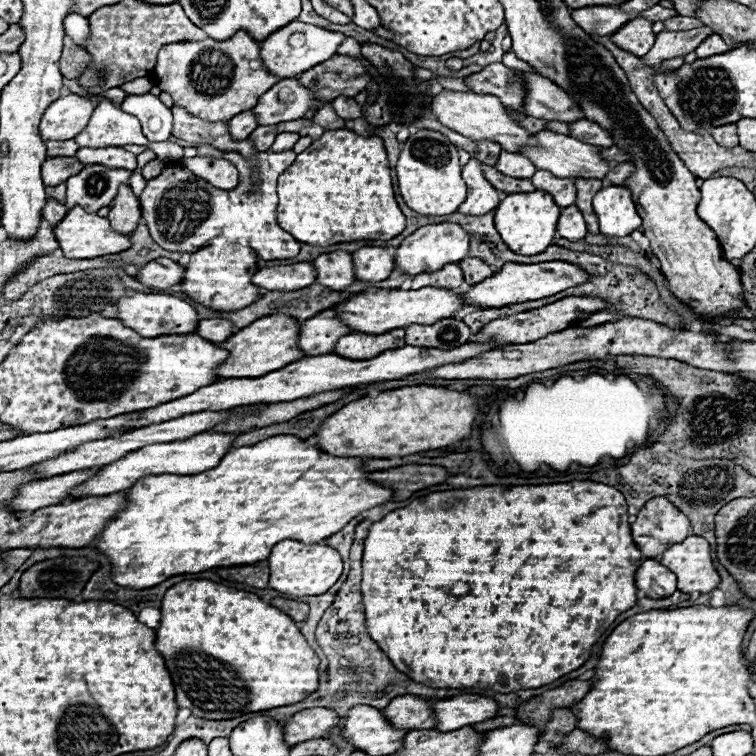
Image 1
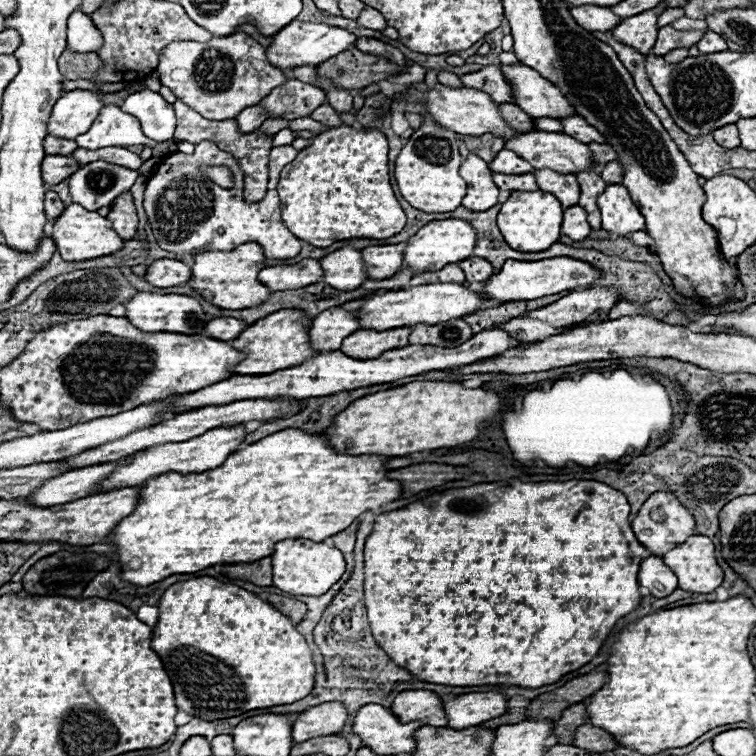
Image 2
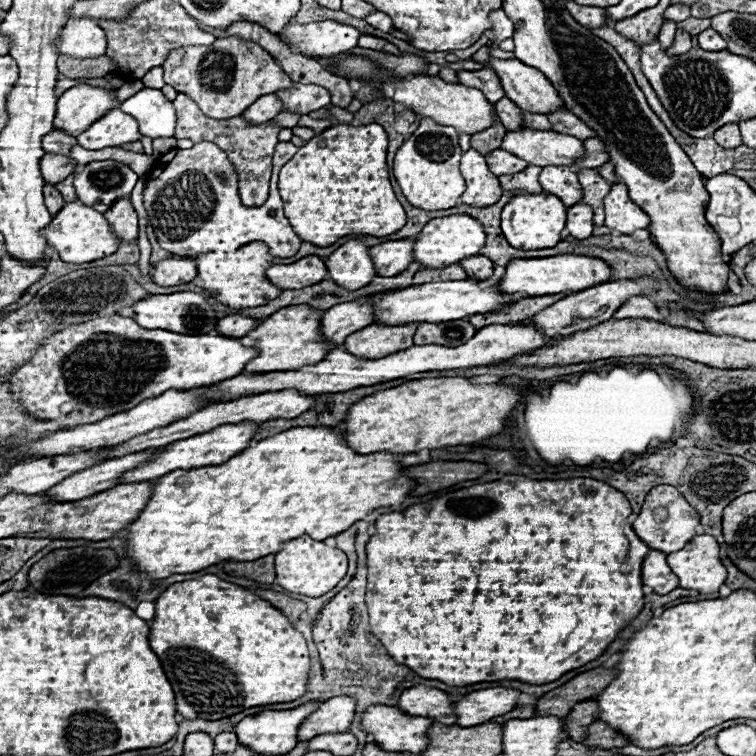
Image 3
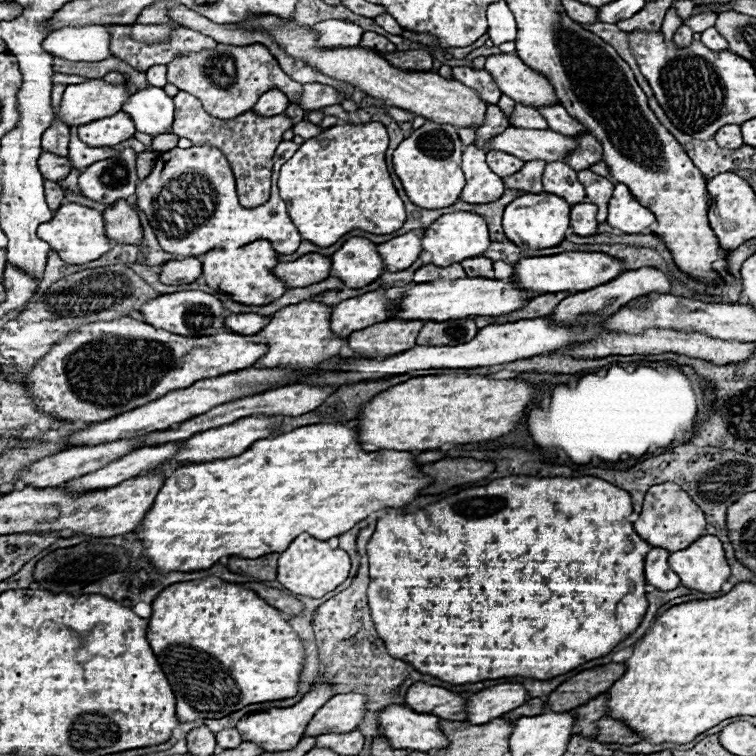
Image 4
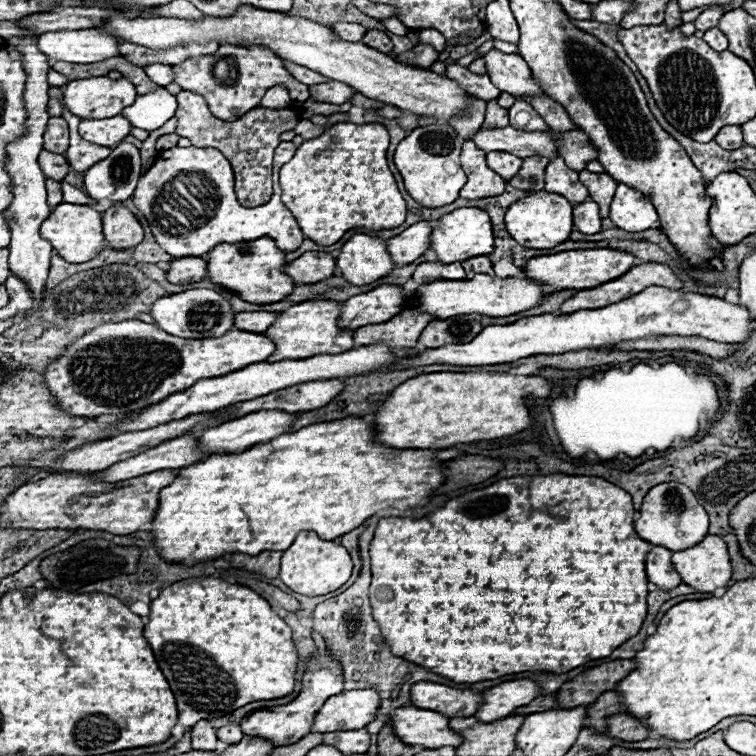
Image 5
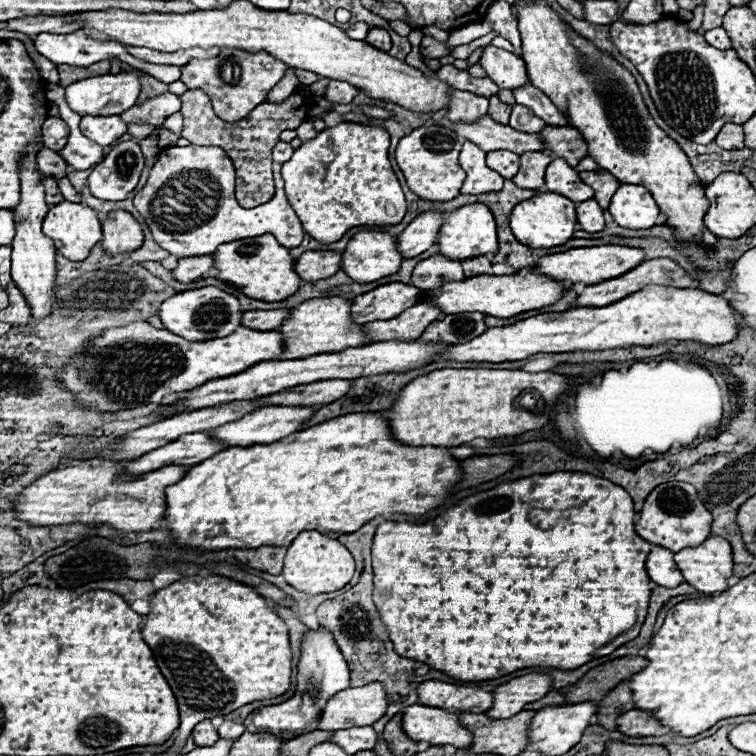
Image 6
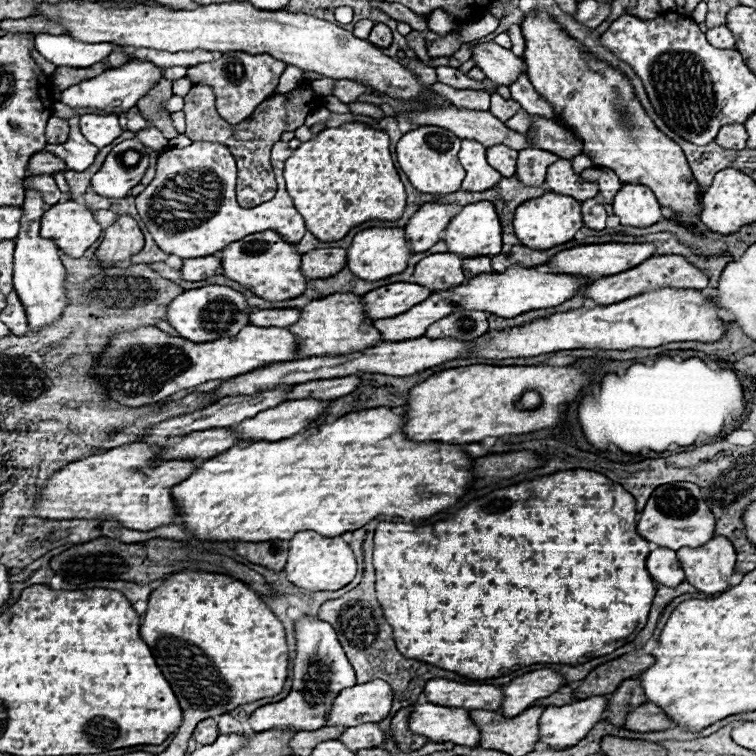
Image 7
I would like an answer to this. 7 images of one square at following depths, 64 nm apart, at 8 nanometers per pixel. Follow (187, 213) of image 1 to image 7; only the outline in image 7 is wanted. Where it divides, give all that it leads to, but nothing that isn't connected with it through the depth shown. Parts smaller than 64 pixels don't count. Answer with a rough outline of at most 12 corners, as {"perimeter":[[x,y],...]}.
{"perimeter":[[228,146],[168,148],[136,208],[154,242],[202,258],[248,234],[306,226],[272,147],[278,192],[236,202]]}

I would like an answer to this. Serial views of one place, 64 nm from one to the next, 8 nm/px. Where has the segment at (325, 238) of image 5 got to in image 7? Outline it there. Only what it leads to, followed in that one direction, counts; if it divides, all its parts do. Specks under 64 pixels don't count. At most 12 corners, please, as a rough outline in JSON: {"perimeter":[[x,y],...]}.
{"perimeter":[[326,128],[284,166],[306,228],[340,240],[398,220],[384,130]]}

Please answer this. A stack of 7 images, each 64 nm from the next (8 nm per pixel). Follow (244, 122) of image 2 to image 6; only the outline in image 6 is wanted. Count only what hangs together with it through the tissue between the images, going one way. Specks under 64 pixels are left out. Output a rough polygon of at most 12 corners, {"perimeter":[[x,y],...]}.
{"perimeter":[[292,68],[272,88],[266,102],[286,100],[296,88],[298,78]]}

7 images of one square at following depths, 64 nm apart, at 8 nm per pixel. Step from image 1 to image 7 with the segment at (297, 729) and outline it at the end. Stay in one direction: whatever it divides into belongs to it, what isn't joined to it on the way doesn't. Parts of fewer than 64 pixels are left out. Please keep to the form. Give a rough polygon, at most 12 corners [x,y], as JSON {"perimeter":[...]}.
{"perimeter":[[384,680],[346,688],[328,726],[382,722],[394,692]]}

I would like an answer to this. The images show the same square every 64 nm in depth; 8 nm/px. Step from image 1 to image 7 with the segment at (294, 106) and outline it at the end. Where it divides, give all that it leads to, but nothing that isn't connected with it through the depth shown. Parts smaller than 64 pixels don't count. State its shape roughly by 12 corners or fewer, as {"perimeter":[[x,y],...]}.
{"perimeter":[[338,80],[332,94],[348,104],[368,90],[356,80]]}

